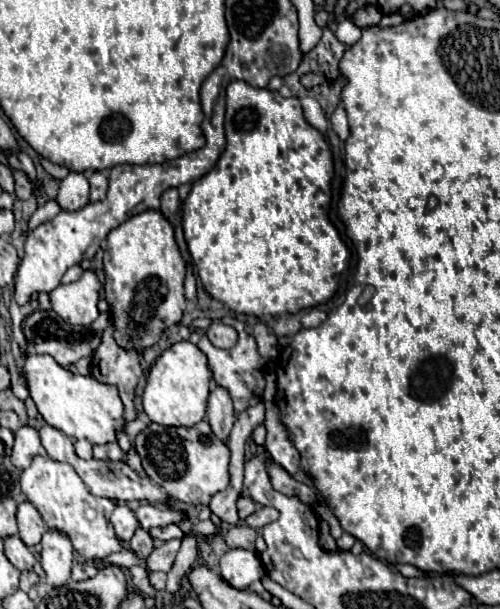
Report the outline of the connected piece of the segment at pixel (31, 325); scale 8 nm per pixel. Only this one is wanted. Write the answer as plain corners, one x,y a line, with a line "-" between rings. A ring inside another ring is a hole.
35,310
25,318
23,332
29,346
33,346
37,354
49,354
55,358
57,364
69,366
69,364
75,364
83,356
91,356
97,350
97,346
101,344
103,330
107,326
111,326
111,316
107,312
99,314
99,320
95,320
91,326
79,328
79,326
67,324
55,310

